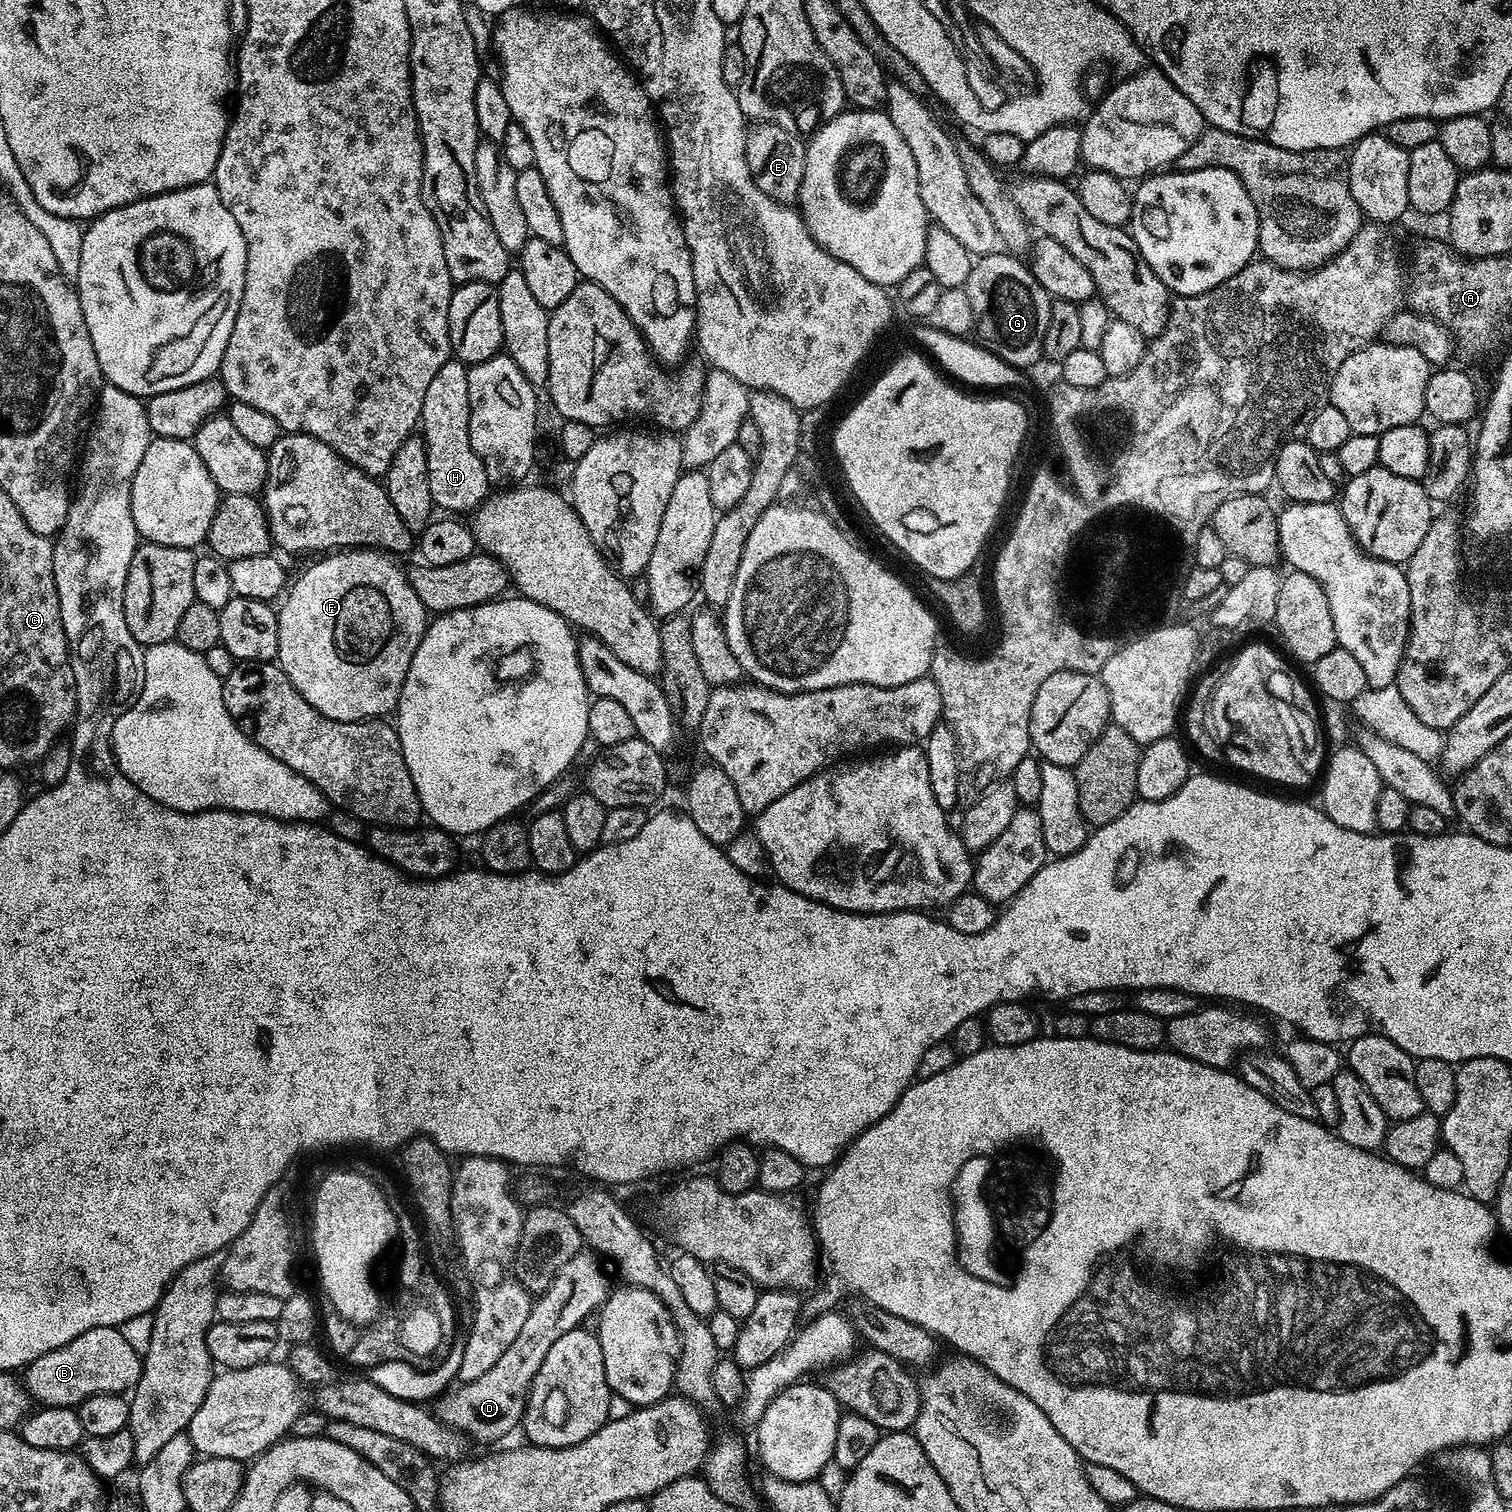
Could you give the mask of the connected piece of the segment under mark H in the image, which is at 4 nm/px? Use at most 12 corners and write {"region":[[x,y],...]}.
{"region":[[468,368],[434,374],[418,428],[433,505],[475,513],[490,495],[470,446]]}

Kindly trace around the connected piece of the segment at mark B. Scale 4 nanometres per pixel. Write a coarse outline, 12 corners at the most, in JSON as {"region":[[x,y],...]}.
{"region":[[98,1326],[34,1358],[22,1383],[37,1405],[76,1408],[124,1394],[141,1353]]}

